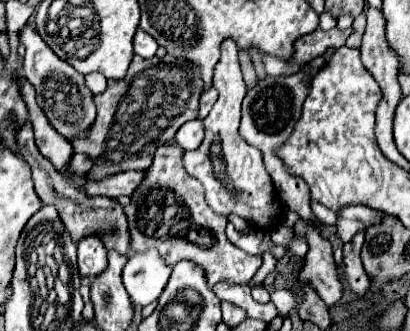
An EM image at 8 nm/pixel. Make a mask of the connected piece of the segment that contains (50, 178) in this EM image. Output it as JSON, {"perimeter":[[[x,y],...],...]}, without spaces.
{"perimeter":[[[26,121],[22,125],[22,129],[16,135],[16,145],[18,145],[18,155],[30,163],[32,167],[32,179],[34,179],[34,187],[38,197],[42,199],[42,203],[50,203],[58,209],[60,219],[64,223],[64,227],[68,229],[68,233],[72,235],[74,241],[80,241],[86,235],[100,235],[106,249],[116,249],[118,253],[128,253],[130,249],[130,235],[128,235],[128,221],[124,215],[122,205],[116,199],[108,199],[108,197],[90,197],[86,195],[80,187],[74,187],[70,179],[66,179],[64,175],[60,175],[54,165],[36,149],[34,143],[34,133],[32,133],[32,123]]]}

